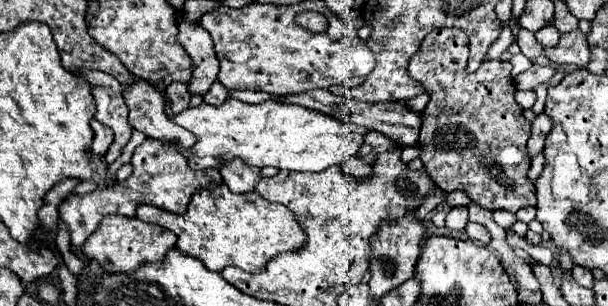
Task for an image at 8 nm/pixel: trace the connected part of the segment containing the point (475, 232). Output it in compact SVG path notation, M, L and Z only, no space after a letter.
M469 223L465 231L467 231L471 241L477 241L481 245L489 245L489 241L491 241L491 233L487 231L487 227L483 227L479 223Z

